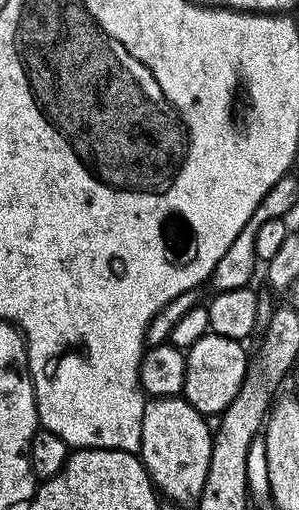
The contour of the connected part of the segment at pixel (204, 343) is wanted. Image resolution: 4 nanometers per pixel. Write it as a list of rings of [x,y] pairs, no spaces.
[[[212,332],[204,334],[195,344],[188,347],[185,354],[185,385],[183,397],[193,405],[200,414],[206,416],[220,416],[239,396],[243,386],[245,373],[248,370],[250,355],[236,338],[219,336]]]

